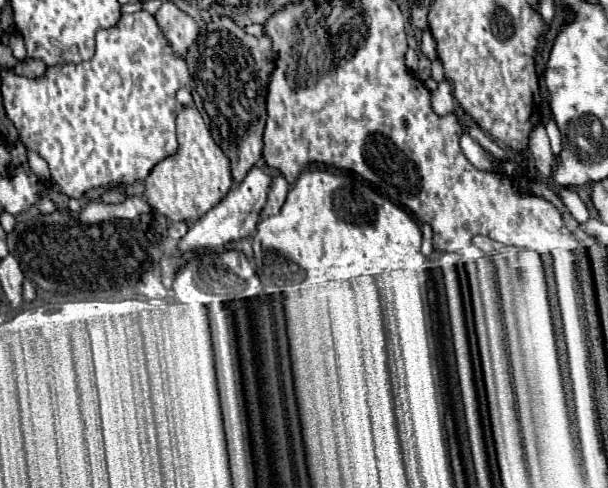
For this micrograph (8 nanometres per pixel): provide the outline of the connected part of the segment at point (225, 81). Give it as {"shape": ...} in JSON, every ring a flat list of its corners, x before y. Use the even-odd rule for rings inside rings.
{"shape":[[216,17,208,25,202,23,202,31,194,47,186,55,186,63,190,69,190,91,194,97,194,103,208,125,214,141,224,149,224,153,230,157,232,177,234,181,242,181,246,173,262,159,262,135,266,125,266,91,270,83,270,75,276,67,276,51,272,47,270,37,254,37,244,33,240,27,232,23,228,17]]}

